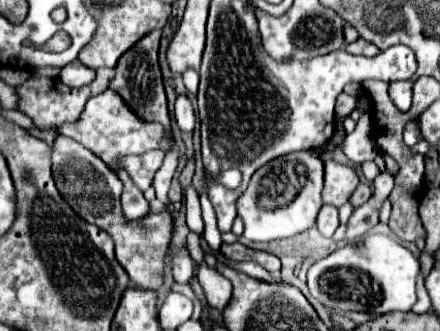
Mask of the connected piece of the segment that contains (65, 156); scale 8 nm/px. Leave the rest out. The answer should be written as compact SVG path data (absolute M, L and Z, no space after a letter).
M56 134L52 144L52 178L62 198L80 218L110 234L114 240L116 258L136 286L156 290L164 284L164 258L174 234L174 220L170 212L160 212L156 216L150 214L142 220L126 222L122 218L122 182L118 176L94 152L62 134Z

